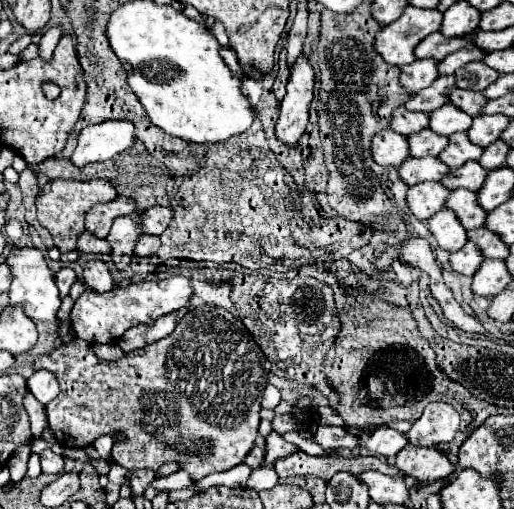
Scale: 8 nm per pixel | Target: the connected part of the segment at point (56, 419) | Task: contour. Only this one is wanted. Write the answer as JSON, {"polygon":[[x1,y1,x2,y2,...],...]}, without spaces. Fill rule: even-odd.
{"polygon":[[195,308,191,312,187,312,175,326,175,330,163,338,163,340,157,340,155,344,149,344,141,350,135,350,135,352,129,352,125,354,119,362,107,362,107,360,99,360,93,352,93,348,85,342,85,340,73,340,73,342,67,342,67,344,61,344,59,348,55,348,51,354,43,354,43,356,37,356,35,362,33,362,35,370,49,370,57,376,57,382,59,382,59,388,61,388,61,394,49,402,45,406,45,412,47,412,47,424,49,424,49,430,53,432,53,436,57,438,57,442,61,446,67,446,67,448,87,448,95,442,95,438,99,438,101,434,109,434,113,436,115,432,125,432,127,434,127,442,117,444,117,450,111,452,113,460,117,464,121,464,123,468,153,468,157,470,161,464,165,464,167,460,177,460,181,462,183,470,187,470,193,480,201,480,203,476,207,474,213,474,213,472,223,472,223,470,229,470,237,464,241,464,245,460,245,454,249,454,249,450,253,448,255,444,255,438,257,438,257,426,259,426,259,410,261,410,261,398,263,398,263,390,267,386,267,376,269,376,269,370,271,370,271,362,265,358,265,354,261,352,261,348,255,344,253,336,247,332,247,328,243,326,243,322,229,314,227,310,223,308]]}

